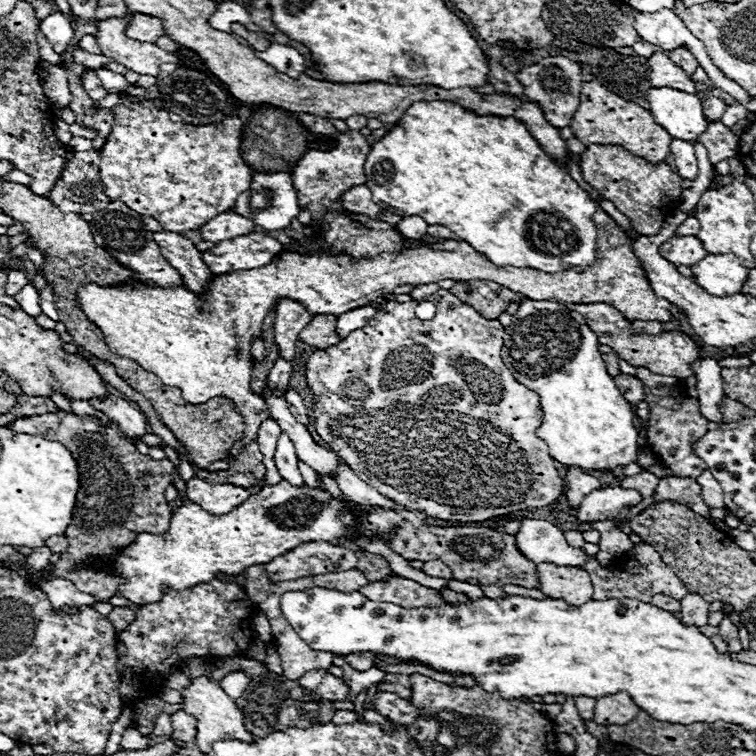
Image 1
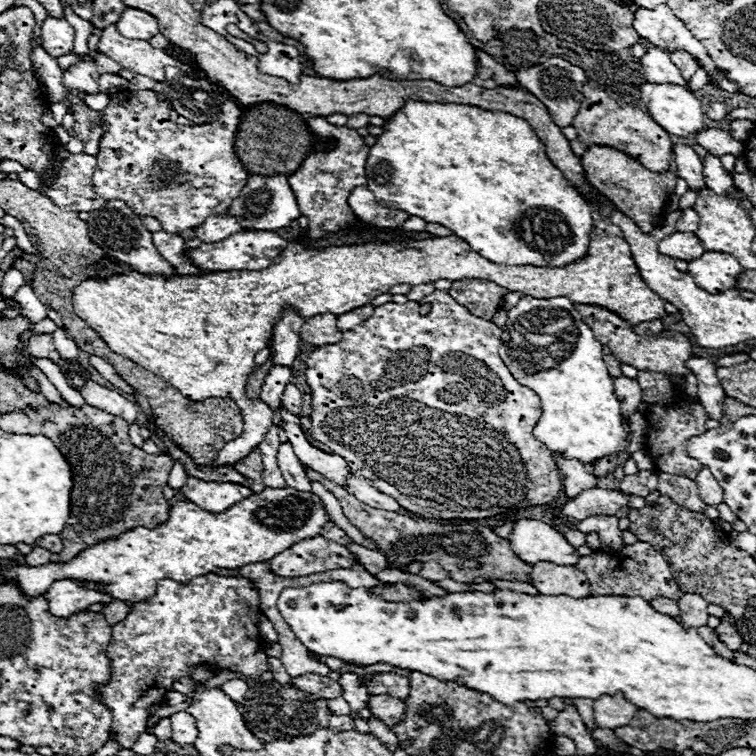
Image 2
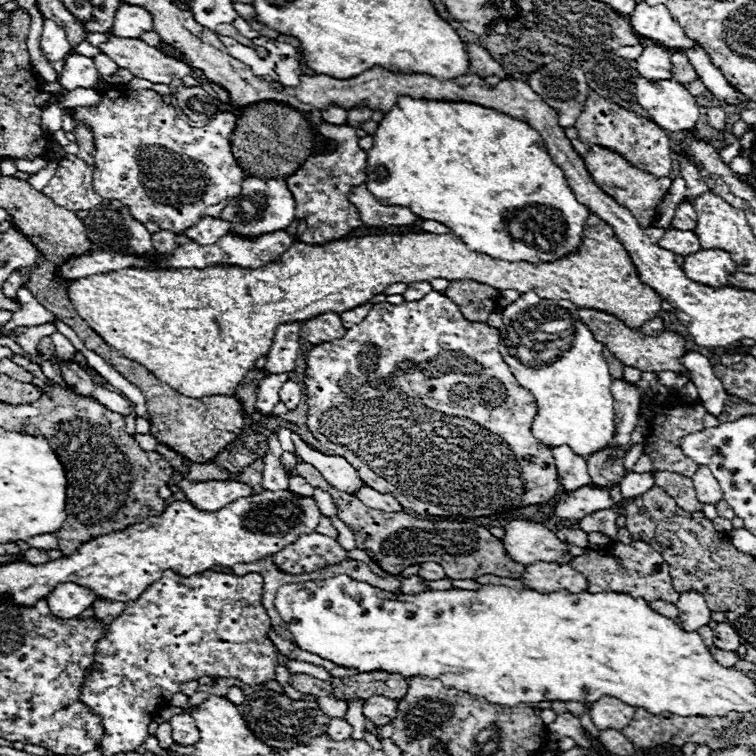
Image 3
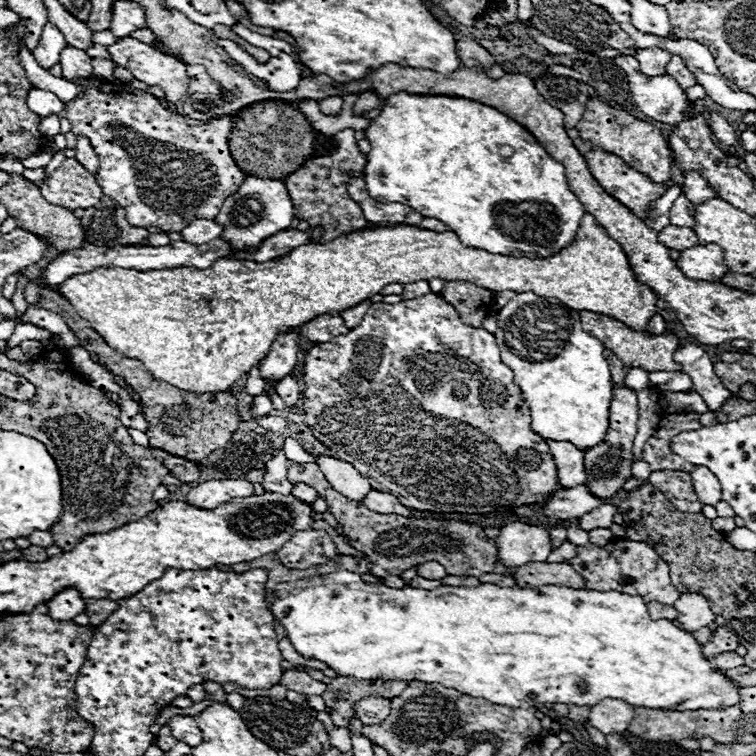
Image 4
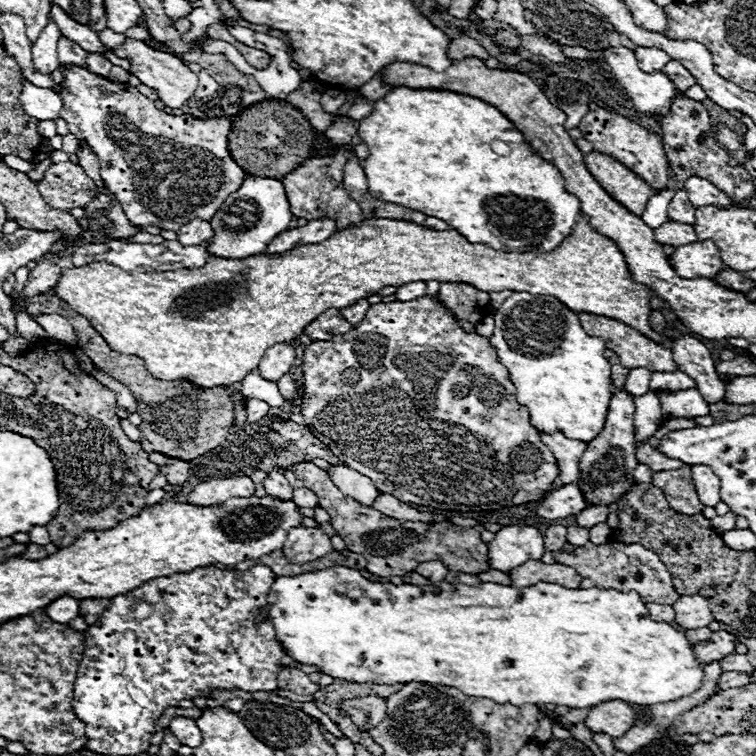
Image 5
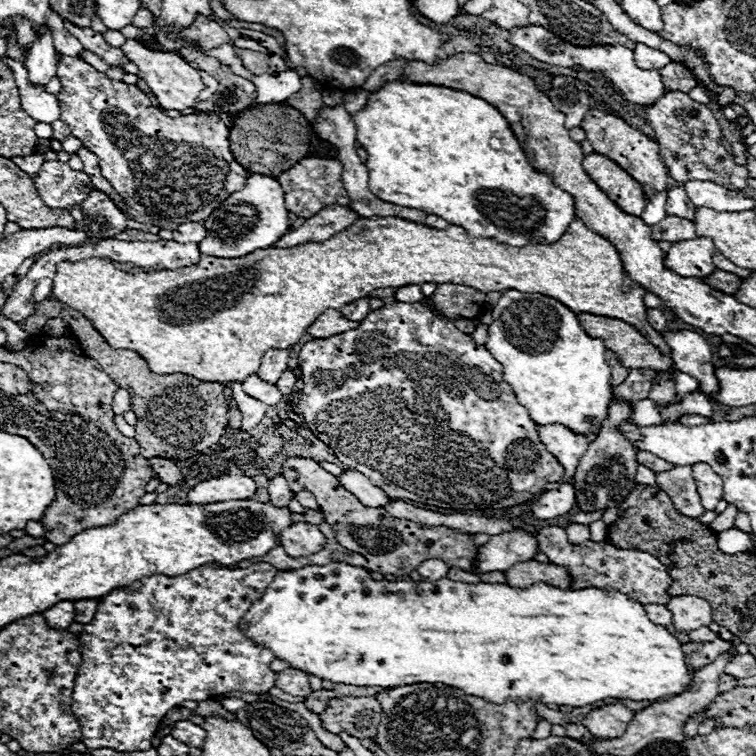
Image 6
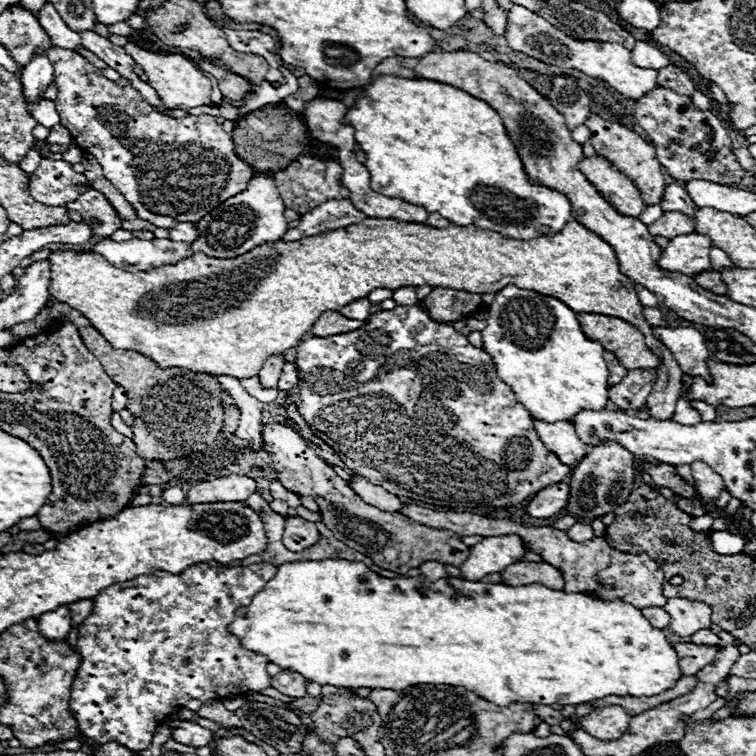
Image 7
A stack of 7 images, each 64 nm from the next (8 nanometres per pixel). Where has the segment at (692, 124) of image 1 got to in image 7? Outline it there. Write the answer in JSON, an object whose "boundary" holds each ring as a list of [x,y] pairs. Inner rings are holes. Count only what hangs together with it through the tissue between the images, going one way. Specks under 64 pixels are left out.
{"boundary":[[[514,4],[508,14],[508,26],[506,26],[506,42],[512,50],[524,52],[544,64],[560,66],[560,68],[572,68],[578,72],[584,72],[590,78],[606,80],[614,90],[624,94],[626,98],[638,100],[648,90],[656,88],[656,70],[652,68],[638,68],[630,60],[630,50],[616,42],[600,42],[600,40],[578,40],[572,36],[566,36],[562,30],[554,28],[548,20],[534,14],[532,10]]]}

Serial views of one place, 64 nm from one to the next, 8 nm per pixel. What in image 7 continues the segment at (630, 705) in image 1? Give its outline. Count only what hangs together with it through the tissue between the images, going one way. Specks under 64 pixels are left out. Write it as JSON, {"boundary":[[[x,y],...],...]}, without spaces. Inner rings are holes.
{"boundary":[[[598,708],[580,720],[580,726],[590,736],[610,742],[620,738],[628,728],[630,716],[624,708]]]}

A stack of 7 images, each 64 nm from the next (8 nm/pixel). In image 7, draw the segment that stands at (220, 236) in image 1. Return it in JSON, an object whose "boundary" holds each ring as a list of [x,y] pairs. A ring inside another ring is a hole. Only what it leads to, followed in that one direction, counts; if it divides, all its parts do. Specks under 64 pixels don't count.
{"boundary":[[[182,222],[182,224],[176,224],[174,228],[170,228],[168,234],[170,234],[170,240],[174,240],[174,242],[194,242],[198,236],[198,228],[190,222]]]}

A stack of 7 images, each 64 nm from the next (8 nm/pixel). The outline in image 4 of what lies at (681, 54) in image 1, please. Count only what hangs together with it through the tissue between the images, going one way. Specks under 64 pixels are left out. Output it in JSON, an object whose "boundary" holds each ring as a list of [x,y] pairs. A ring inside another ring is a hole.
{"boundary":[[[672,56],[672,60],[670,60],[668,66],[666,66],[666,74],[668,74],[670,78],[678,80],[678,84],[680,84],[684,90],[690,88],[692,84],[696,84],[696,78],[694,78],[692,72],[684,66],[684,60],[682,60],[680,56]]]}

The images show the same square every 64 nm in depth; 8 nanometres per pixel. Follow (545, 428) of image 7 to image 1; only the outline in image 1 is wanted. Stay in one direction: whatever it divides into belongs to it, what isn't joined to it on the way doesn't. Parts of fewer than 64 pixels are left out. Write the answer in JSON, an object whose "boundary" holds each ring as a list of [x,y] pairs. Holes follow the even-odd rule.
{"boundary":[[[568,466],[566,478],[564,478],[564,494],[566,494],[568,504],[572,508],[578,508],[582,498],[586,494],[590,494],[592,490],[598,490],[598,488],[600,488],[600,480],[598,478],[586,474],[578,466]]]}

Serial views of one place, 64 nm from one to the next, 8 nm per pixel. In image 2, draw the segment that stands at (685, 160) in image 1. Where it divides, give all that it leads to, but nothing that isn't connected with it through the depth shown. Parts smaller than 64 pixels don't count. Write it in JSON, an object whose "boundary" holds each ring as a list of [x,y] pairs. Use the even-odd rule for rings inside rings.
{"boundary":[[[682,144],[674,146],[674,162],[678,166],[678,176],[688,182],[690,190],[702,190],[704,188],[702,162],[690,146],[682,146]]]}

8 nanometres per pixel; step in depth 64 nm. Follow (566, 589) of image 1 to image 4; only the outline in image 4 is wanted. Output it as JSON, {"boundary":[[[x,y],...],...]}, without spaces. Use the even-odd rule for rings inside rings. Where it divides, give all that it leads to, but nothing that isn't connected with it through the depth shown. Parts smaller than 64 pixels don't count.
{"boundary":[[[530,562],[514,572],[514,580],[520,588],[538,588],[542,584],[584,588],[586,580],[566,562]]]}

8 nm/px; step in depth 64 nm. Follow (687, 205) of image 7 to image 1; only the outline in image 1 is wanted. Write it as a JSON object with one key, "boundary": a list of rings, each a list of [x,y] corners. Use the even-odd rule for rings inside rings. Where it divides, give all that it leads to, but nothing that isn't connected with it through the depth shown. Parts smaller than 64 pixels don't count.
{"boundary":[[[688,214],[688,218],[678,226],[678,230],[676,230],[676,234],[678,236],[688,236],[688,234],[692,234],[692,236],[696,236],[698,234],[698,230],[700,230],[700,224],[698,224],[698,218],[696,216],[690,216]]]}

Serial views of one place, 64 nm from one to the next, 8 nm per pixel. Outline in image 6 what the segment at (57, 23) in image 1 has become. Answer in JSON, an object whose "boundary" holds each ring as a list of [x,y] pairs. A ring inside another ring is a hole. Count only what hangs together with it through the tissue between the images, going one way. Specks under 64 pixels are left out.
{"boundary":[[[50,30],[42,32],[42,38],[30,48],[24,66],[32,86],[46,86],[56,76],[56,50]]]}

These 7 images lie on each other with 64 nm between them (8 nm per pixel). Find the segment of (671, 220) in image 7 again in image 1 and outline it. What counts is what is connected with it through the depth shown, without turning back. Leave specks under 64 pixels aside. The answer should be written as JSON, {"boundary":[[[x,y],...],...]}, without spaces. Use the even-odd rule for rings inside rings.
{"boundary":[[[672,236],[664,244],[660,244],[660,254],[676,266],[692,266],[702,260],[708,252],[696,236]]]}

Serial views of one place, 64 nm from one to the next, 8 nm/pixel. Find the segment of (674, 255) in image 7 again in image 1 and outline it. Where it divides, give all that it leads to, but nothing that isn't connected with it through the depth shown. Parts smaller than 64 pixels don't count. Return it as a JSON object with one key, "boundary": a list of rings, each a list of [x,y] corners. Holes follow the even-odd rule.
{"boundary":[[[708,254],[692,266],[692,274],[696,284],[712,296],[730,296],[740,292],[748,268],[744,268],[734,254]]]}

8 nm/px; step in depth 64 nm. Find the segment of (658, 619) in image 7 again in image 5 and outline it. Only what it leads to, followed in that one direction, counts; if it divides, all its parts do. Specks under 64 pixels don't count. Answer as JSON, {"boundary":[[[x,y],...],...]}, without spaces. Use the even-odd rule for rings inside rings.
{"boundary":[[[648,602],[646,604],[648,612],[650,612],[650,618],[652,620],[658,620],[658,622],[674,622],[674,610],[672,606],[664,606],[664,604],[654,604],[654,602]]]}

